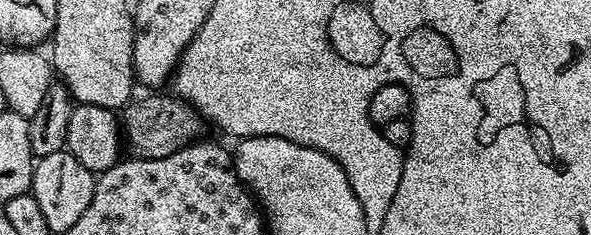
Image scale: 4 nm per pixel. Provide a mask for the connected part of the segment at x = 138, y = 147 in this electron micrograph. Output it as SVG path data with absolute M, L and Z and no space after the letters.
M146 94L143 100L135 99L126 105L124 109L124 140L135 157L139 160L155 160L156 158L168 158L168 154L176 154L181 148L187 148L188 145L201 141L202 124L204 125L204 117L193 104L187 100L183 100L177 94L169 94L170 96L154 96L158 94Z

